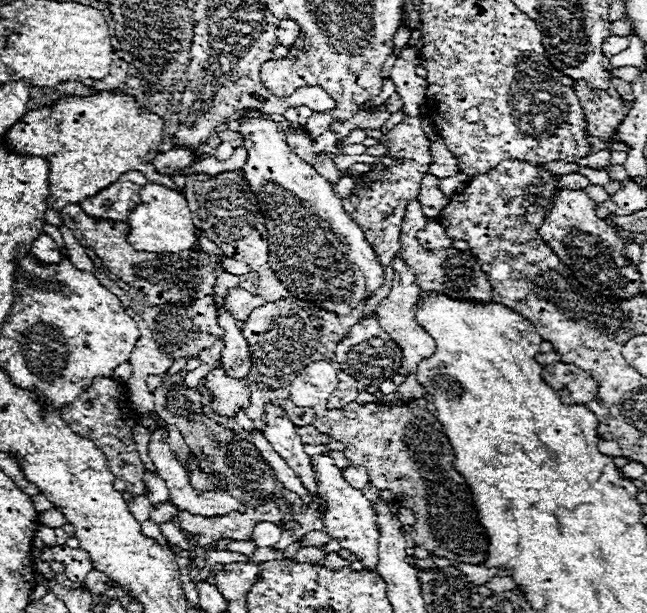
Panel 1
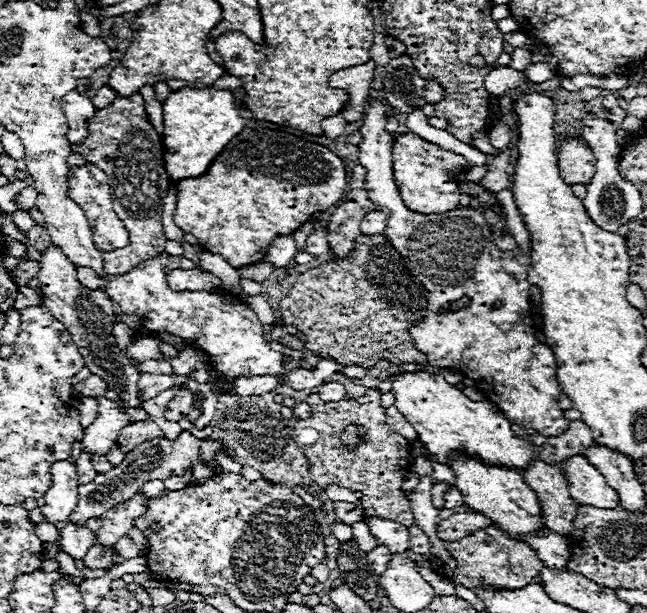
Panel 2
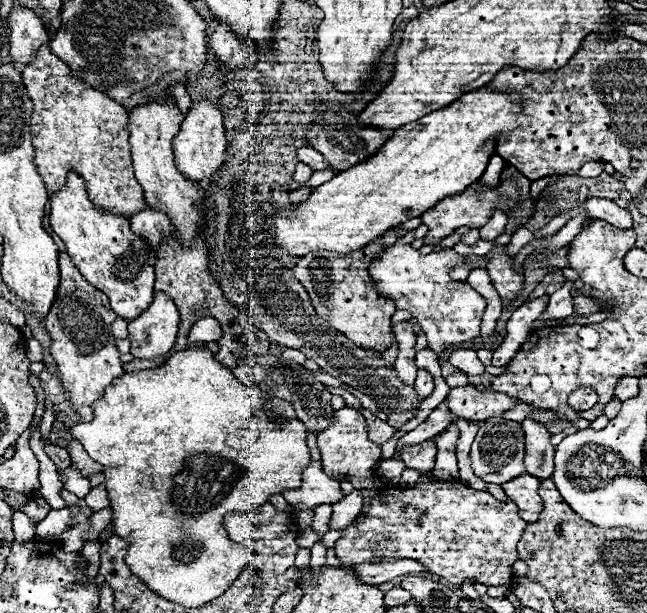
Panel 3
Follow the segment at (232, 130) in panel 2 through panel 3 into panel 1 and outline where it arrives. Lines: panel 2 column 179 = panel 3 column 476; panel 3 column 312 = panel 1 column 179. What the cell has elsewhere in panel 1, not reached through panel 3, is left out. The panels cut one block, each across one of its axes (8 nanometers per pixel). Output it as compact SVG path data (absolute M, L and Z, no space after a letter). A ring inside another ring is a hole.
M148 182L144 186L144 190L140 192L140 200L142 200L142 204L136 210L132 210L132 214L128 218L128 226L130 226L128 242L132 242L132 246L136 250L180 252L180 250L188 250L196 244L196 234L194 234L196 228L192 224L192 212L180 190L170 190L162 184Z

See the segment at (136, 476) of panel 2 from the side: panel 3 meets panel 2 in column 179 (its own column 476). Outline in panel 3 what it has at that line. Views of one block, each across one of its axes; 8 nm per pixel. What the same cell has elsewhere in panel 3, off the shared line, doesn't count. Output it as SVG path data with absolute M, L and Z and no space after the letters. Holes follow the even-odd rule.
M490 418L486 420L470 450L470 466L476 476L490 484L504 484L520 474L524 474L524 432L520 422L506 418Z

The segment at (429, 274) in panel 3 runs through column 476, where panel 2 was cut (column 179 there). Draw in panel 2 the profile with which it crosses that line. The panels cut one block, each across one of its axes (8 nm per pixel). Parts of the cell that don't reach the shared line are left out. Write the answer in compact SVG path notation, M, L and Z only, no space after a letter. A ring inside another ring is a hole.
M168 254L140 262L128 274L116 276L106 284L106 294L114 302L114 322L126 322L134 332L146 336L164 332L180 336L208 352L216 360L216 372L232 380L240 376L280 374L284 370L284 344L264 336L262 322L254 310L232 294L170 290L164 274L166 260Z

